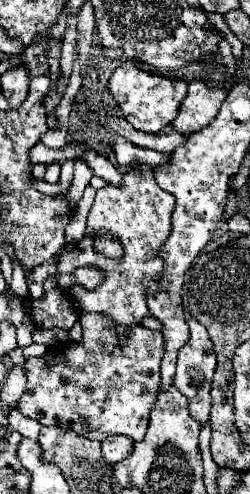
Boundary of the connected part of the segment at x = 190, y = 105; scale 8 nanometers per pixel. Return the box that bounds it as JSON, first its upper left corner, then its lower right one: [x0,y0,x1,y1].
[172,79,228,135]

